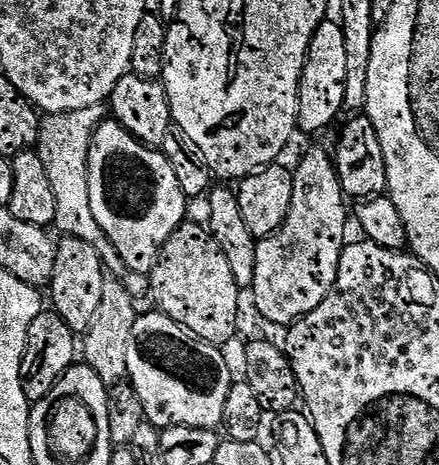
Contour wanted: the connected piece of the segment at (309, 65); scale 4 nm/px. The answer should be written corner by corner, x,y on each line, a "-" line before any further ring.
326,19
315,31
315,35
309,44
309,53
305,56
305,66
301,72
301,86
299,87
299,99
297,100
297,127
303,134
317,133
325,129
345,109
345,92
347,91
347,39
340,24
336,20

